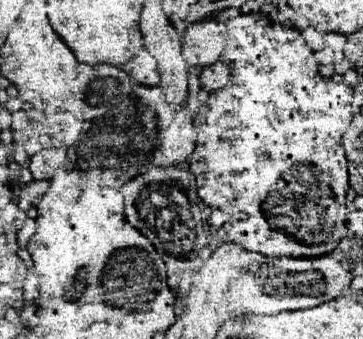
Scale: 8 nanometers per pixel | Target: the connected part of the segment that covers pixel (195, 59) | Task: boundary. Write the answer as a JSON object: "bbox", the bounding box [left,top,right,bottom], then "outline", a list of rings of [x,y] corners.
{"bbox":[180,19,226,65],"outline":[[[216,19],[198,21],[188,25],[180,37],[184,47],[184,57],[190,65],[212,65],[222,59],[226,49],[226,31],[224,25]]]}

